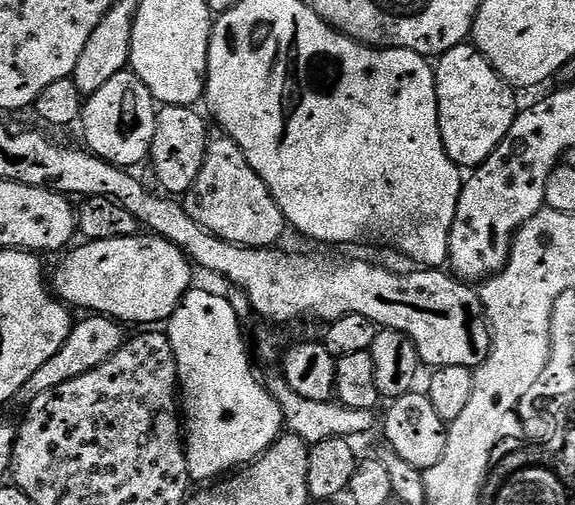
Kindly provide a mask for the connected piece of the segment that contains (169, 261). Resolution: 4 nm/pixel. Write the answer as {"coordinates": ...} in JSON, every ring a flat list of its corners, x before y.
{"coordinates":[[157,234,86,240,80,244,52,276,53,291,75,309,87,308,87,313,108,316,127,325,158,326,161,320,169,321,195,283,190,257,179,244]]}

